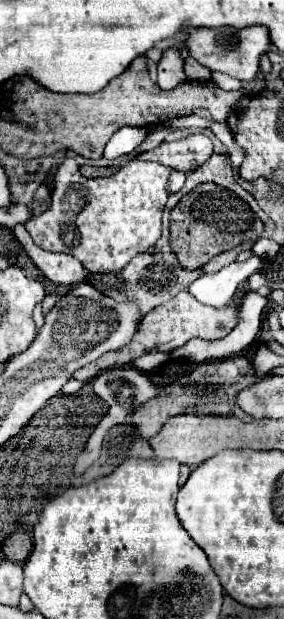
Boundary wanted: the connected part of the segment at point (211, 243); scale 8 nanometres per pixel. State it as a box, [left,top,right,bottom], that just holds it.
[170,183,264,267]

